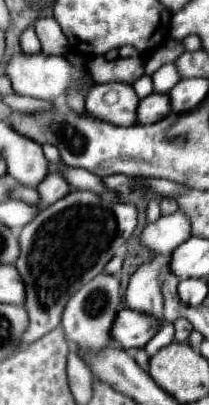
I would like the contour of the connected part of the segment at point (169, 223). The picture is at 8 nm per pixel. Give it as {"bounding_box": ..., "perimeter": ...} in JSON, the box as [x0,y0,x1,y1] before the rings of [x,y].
{"bounding_box":[140,209,190,253],"perimeter":[[[178,209],[172,215],[162,215],[158,221],[150,223],[142,235],[140,241],[154,253],[170,253],[180,243],[190,239],[190,219],[188,215]]]}

